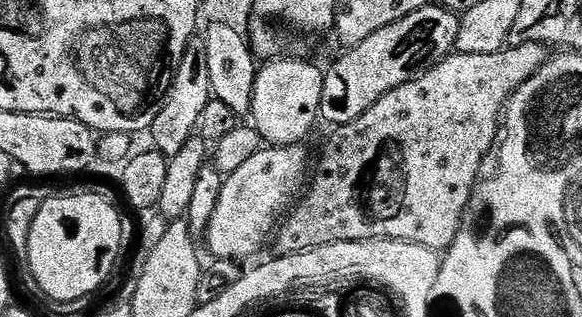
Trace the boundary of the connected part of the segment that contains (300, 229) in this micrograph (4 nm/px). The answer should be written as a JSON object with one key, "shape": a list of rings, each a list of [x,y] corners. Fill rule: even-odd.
{"shape":[[[539,43],[511,45],[493,55],[455,51],[437,67],[377,99],[353,123],[338,126],[319,157],[319,166],[314,166],[309,188],[302,194],[303,202],[301,197],[278,226],[274,238],[278,252],[288,257],[318,245],[377,239],[408,241],[446,251],[465,220],[471,192],[488,160],[487,152],[496,148],[508,99],[546,63],[548,56],[548,46]]]}

